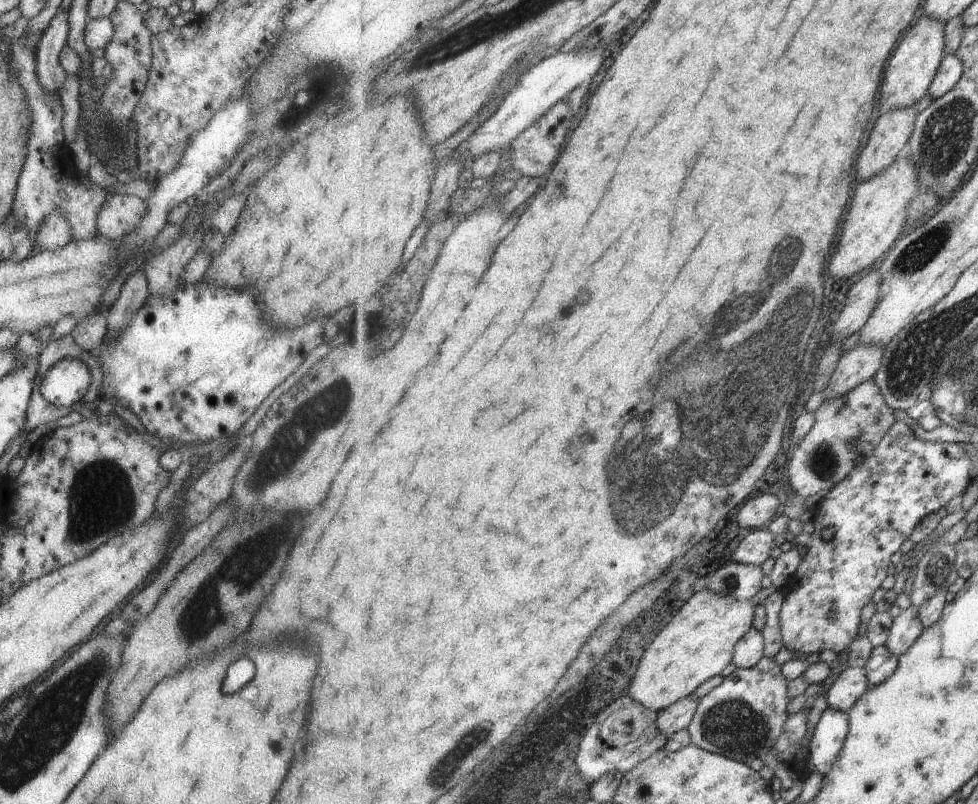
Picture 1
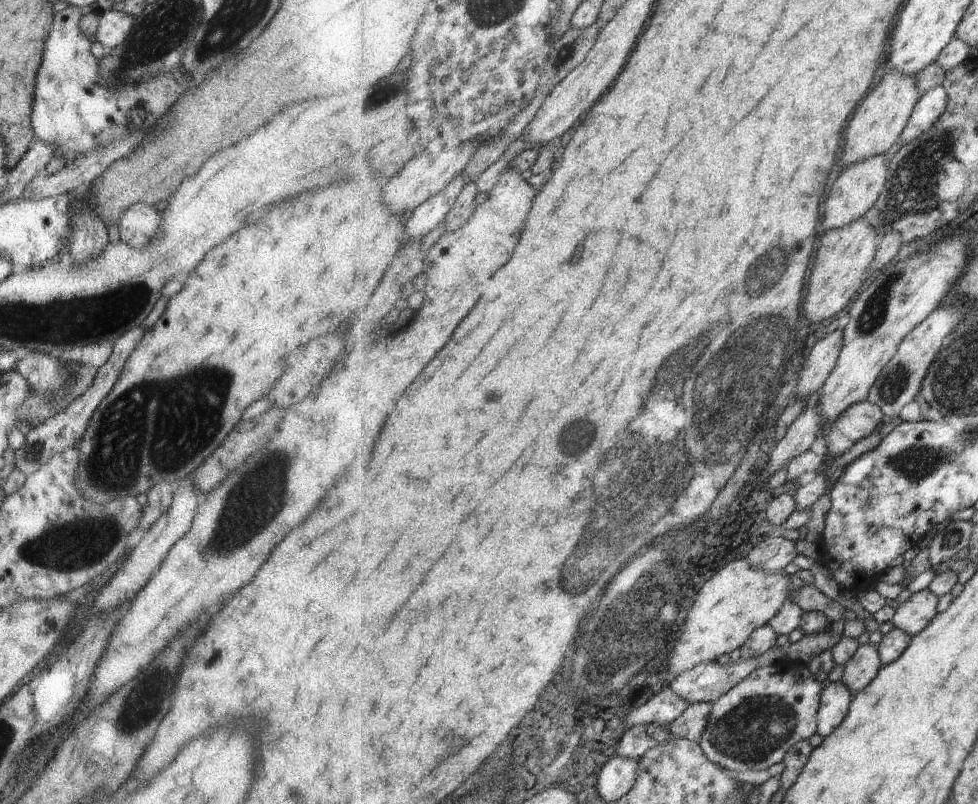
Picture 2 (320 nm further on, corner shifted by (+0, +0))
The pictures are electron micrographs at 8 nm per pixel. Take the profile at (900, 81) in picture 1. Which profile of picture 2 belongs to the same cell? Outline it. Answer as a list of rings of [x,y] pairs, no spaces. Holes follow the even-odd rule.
[[[887,73],[878,82],[873,92],[863,100],[863,104],[855,110],[853,120],[847,128],[845,150],[839,160],[839,170],[850,167],[859,161],[883,155],[900,139],[911,115],[921,98],[915,75],[903,73]]]

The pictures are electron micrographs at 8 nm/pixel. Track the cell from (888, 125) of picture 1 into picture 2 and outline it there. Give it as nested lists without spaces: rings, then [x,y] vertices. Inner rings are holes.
[[[877,155],[839,170],[839,175],[831,185],[828,197],[824,200],[822,221],[824,232],[845,228],[865,217],[880,199],[883,189],[888,184],[888,168],[889,164],[885,156]]]

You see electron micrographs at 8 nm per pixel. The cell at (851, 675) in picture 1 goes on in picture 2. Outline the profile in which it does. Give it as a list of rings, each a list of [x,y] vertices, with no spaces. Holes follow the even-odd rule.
[[[860,645],[853,658],[844,665],[841,680],[853,694],[857,694],[877,678],[882,667],[882,656],[877,645]]]

